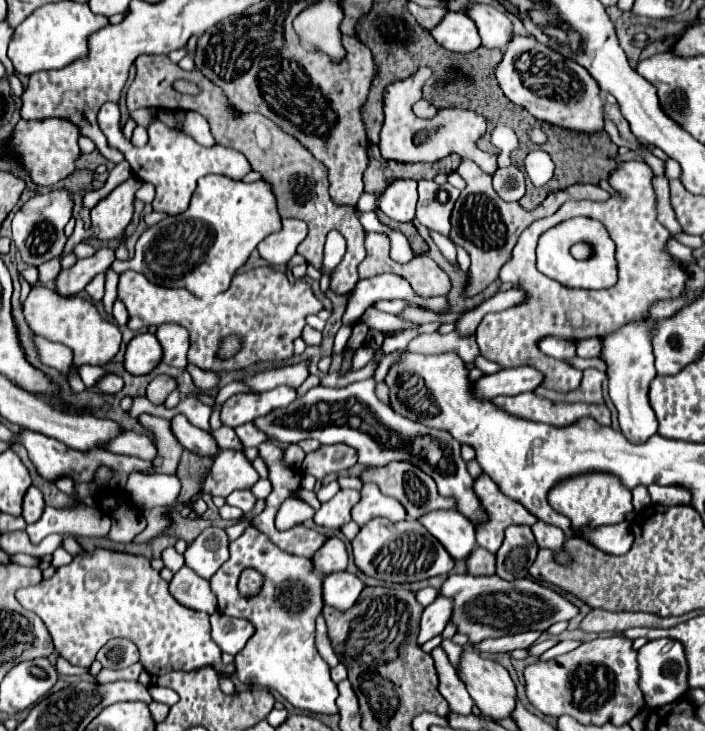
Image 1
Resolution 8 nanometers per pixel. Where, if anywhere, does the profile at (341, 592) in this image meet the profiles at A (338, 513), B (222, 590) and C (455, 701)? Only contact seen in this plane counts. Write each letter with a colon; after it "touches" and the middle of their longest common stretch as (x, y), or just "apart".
A: apart
B: touches (322, 591)
C: apart

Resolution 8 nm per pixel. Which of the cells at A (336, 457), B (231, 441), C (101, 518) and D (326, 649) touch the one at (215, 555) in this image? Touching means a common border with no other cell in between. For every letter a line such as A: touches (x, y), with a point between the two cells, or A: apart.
A: apart
B: apart
C: apart
D: apart

